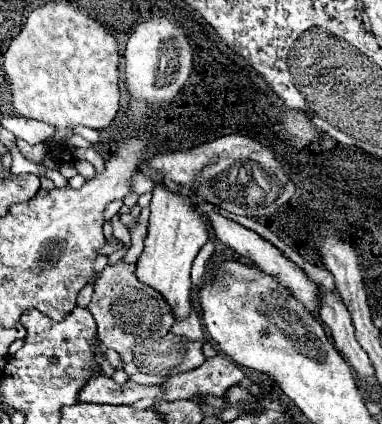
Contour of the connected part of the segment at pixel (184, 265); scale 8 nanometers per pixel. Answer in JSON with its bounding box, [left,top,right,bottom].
[135,184,207,320]

